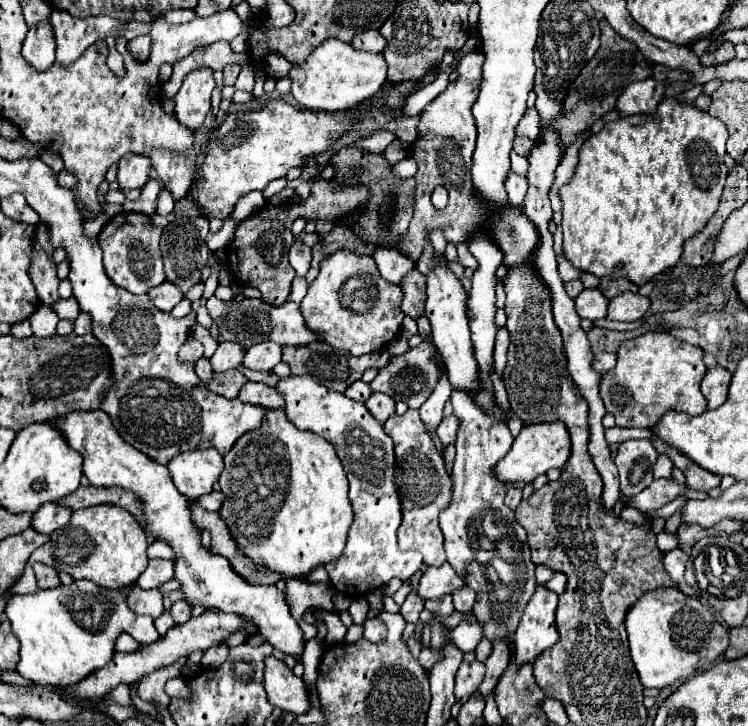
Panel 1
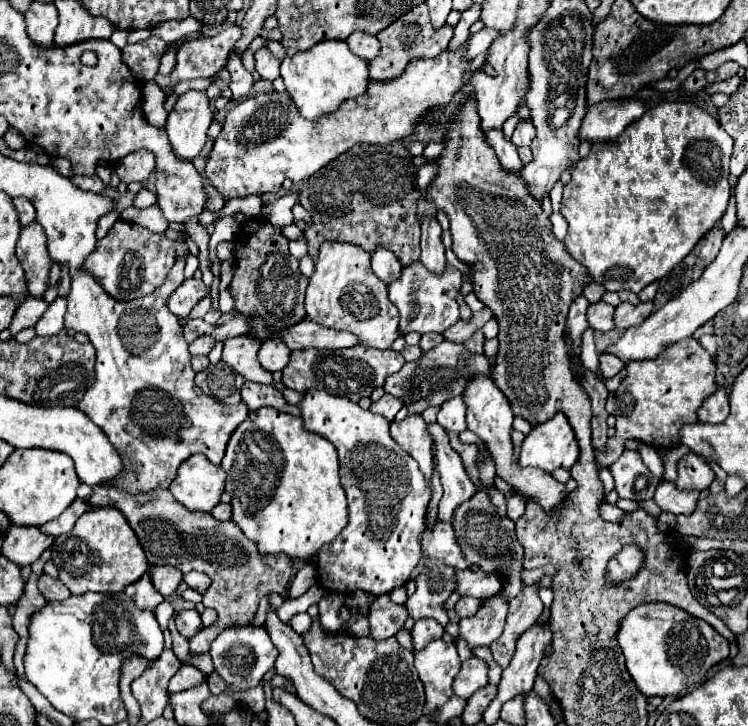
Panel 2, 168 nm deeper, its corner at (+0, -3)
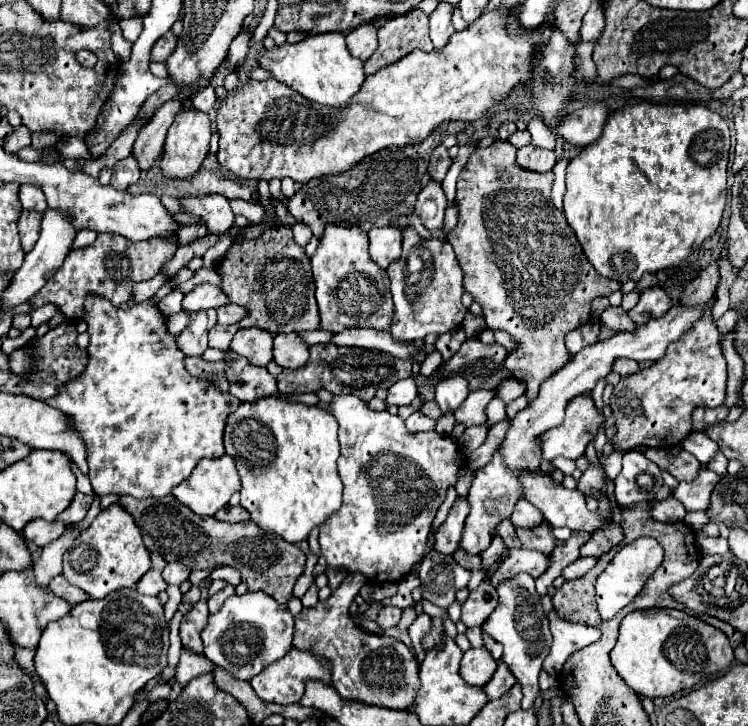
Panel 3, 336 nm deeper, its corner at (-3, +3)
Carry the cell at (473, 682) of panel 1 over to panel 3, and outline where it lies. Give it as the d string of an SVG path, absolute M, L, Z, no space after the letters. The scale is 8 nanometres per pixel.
M471 647L469 651L465 651L465 655L461 659L461 677L469 685L483 687L493 677L495 669L497 669L497 663L489 655L489 651L483 647L479 647L479 649Z

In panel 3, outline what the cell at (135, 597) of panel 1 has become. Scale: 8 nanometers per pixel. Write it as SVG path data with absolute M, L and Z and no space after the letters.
M153 553L151 555L151 561L153 561L153 567L137 583L137 591L143 593L143 595L157 595L159 591L165 591L167 589L167 583L161 577L161 571L167 565L167 561L159 553Z

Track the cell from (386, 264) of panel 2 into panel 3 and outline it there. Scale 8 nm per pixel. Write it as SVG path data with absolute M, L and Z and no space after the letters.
M375 227L369 231L369 253L379 267L389 267L401 255L401 231L395 227Z

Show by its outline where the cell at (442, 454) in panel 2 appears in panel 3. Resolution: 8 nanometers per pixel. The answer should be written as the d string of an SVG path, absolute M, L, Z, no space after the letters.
M457 499L451 507L447 521L441 525L439 533L435 535L435 551L441 555L451 555L459 545L459 535L463 531L463 523L467 519L467 499Z

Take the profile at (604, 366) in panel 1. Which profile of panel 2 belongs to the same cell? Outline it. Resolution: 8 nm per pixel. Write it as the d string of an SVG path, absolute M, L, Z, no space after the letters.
M602 353L600 355L600 371L602 371L602 377L604 379L612 379L614 375L618 375L624 367L624 361L618 359L616 355L612 353Z

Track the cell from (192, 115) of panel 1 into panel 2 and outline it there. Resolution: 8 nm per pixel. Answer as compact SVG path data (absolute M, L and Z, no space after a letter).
M186 91L178 97L174 111L168 113L166 131L168 139L172 143L172 149L176 157L184 161L192 161L196 155L200 155L206 133L212 123L212 109L210 99L204 91Z

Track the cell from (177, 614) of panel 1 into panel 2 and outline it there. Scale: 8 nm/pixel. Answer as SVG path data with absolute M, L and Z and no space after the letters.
M184 609L176 615L176 629L180 635L190 639L194 633L200 631L200 615L196 609Z

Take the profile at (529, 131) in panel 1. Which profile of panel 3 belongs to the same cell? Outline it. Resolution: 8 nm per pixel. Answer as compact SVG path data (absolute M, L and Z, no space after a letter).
M515 131L515 133L509 137L509 143L511 143L513 147L521 149L521 147L525 147L525 145L531 143L531 135L529 135L529 131Z

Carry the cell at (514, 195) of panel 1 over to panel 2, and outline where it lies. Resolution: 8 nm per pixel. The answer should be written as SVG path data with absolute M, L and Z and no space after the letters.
M492 131L492 133L486 133L486 141L490 143L490 147L496 151L496 157L500 161L500 167L504 171L514 171L514 173L520 173L520 169L524 167L524 163L520 161L518 157L518 151L516 151L516 145L506 141L502 131Z

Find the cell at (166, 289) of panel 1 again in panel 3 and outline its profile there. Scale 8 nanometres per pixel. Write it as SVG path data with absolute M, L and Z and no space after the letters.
M203 283L197 285L195 291L185 295L183 299L183 309L185 311L201 311L201 309L219 309L223 305L229 305L229 297L215 285Z

